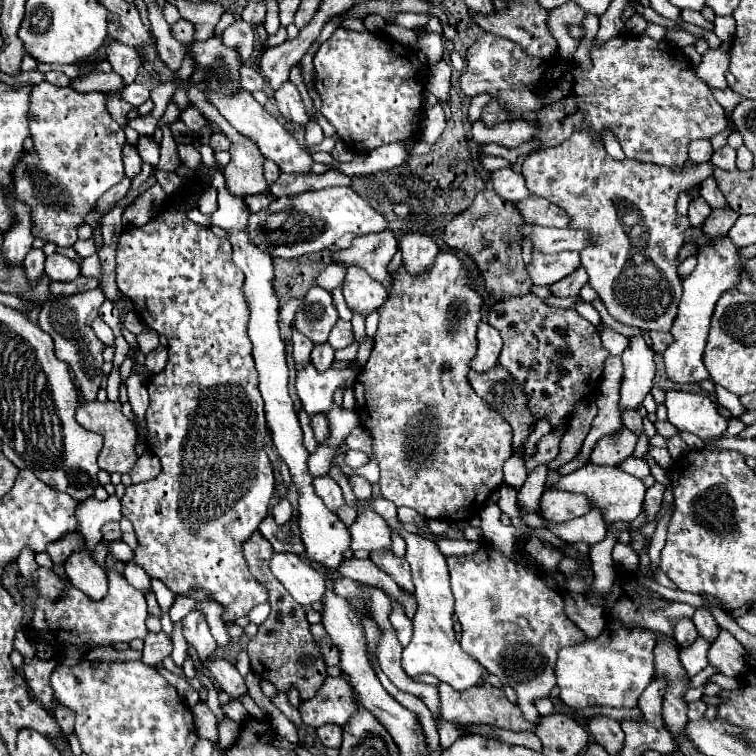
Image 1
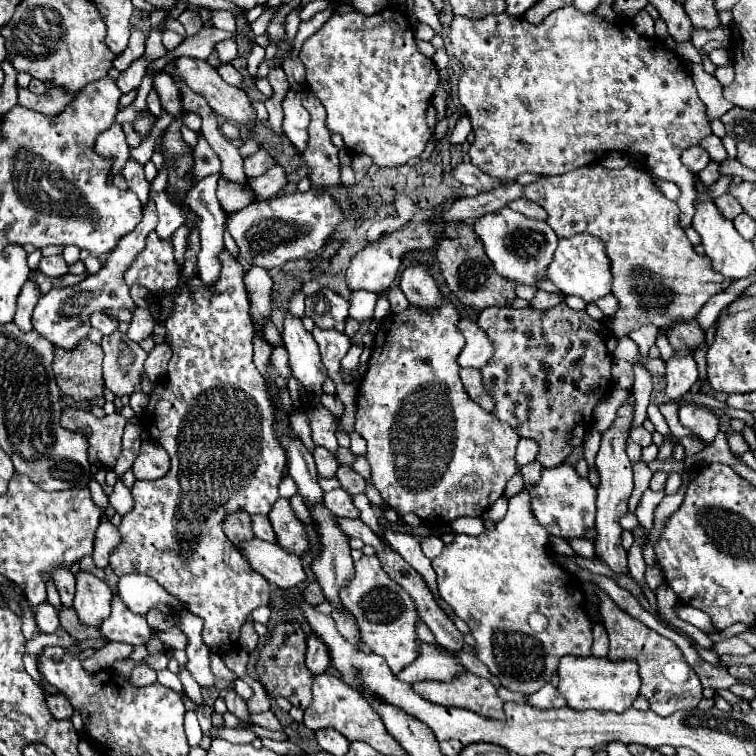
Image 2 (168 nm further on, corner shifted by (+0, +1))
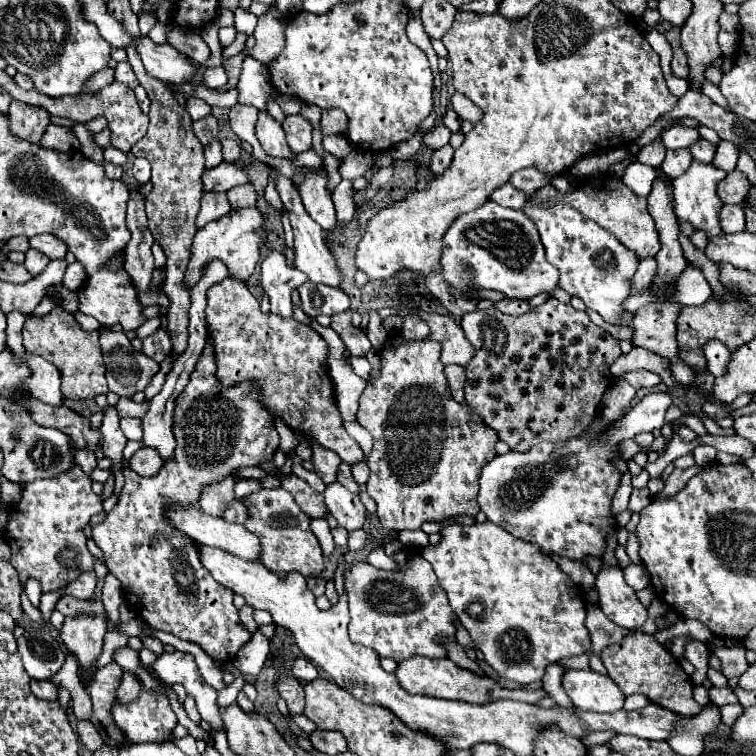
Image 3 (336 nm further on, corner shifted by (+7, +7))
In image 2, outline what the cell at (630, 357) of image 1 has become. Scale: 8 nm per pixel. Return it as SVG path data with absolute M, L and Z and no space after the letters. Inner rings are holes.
M631 395L629 401L619 409L619 417L617 417L615 425L603 433L601 449L599 449L599 453L595 457L595 465L597 465L599 475L601 475L601 483L597 487L597 537L595 537L595 551L597 551L597 557L609 569L613 569L617 575L629 573L627 551L621 545L623 527L619 525L619 519L627 513L627 501L629 501L631 491L633 491L633 467L631 467L631 461L629 461L627 453L625 453L625 439L627 439L627 433L631 429L633 411L635 411L635 399Z

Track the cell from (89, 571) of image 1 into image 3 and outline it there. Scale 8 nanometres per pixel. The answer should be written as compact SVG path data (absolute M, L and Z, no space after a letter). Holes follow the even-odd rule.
M66 617L60 633L68 651L76 653L78 665L86 669L86 681L94 677L94 661L102 651L102 639L108 631L106 617Z

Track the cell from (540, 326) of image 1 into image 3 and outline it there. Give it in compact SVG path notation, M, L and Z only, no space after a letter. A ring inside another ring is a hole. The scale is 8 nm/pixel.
M550 297L546 303L538 305L536 309L524 313L524 315L518 315L518 317L510 317L506 313L500 313L496 309L490 309L490 311L480 311L476 309L474 313L466 313L460 321L468 341L476 347L476 355L472 357L472 361L466 365L466 405L470 405L480 417L482 421L496 429L498 435L500 435L500 441L508 443L512 451L528 451L532 449L534 445L538 445L540 441L568 441L572 437L580 437L582 431L588 429L588 425L592 423L592 419L596 417L598 413L598 405L602 401L602 395L604 391L608 389L608 385L612 383L612 373L610 373L610 367L614 363L614 359L618 359L618 355L622 353L620 351L620 345L618 345L618 339L612 337L606 329L594 325L590 321L590 317L584 313L584 311L576 311L570 303L560 303L558 299Z

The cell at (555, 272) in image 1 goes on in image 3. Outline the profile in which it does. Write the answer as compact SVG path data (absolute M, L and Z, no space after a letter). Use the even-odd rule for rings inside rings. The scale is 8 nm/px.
M528 199L524 213L538 225L542 243L546 247L546 259L560 271L558 287L568 291L572 297L580 297L586 307L598 311L604 321L614 323L624 311L622 301L630 295L630 277L638 267L634 253L618 243L616 237L606 229L562 203L542 207L532 205Z

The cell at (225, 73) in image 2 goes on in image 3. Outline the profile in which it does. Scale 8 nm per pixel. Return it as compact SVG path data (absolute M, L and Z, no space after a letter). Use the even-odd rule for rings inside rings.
M208 67L202 75L202 81L204 81L204 85L208 85L212 89L220 89L226 85L228 79L226 79L226 73L222 67Z

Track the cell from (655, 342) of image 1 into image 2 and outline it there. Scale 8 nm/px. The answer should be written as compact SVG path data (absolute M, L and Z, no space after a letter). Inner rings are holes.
M691 319L687 323L677 323L677 327L669 331L667 339L673 349L683 349L683 347L697 349L705 341L705 331L697 323L697 319Z

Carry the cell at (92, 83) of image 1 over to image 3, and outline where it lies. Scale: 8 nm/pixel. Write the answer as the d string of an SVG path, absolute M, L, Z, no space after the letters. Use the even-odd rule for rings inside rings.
M22 101L10 103L8 117L10 117L12 133L30 143L40 141L46 127L50 125L50 115L44 109L34 109L32 105L26 105Z

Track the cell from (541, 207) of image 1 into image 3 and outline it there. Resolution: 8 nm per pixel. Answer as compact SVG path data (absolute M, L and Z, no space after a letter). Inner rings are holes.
M506 183L490 195L490 201L498 203L502 207L510 207L510 209L522 209L526 203L526 195L522 191L518 191L516 187L512 187L510 183Z

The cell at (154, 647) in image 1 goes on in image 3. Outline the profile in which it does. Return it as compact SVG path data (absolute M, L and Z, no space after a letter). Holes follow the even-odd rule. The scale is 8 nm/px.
M124 671L116 699L120 703L130 703L140 695L140 691L142 691L142 685L138 685L138 677L134 677L134 673L126 673Z

